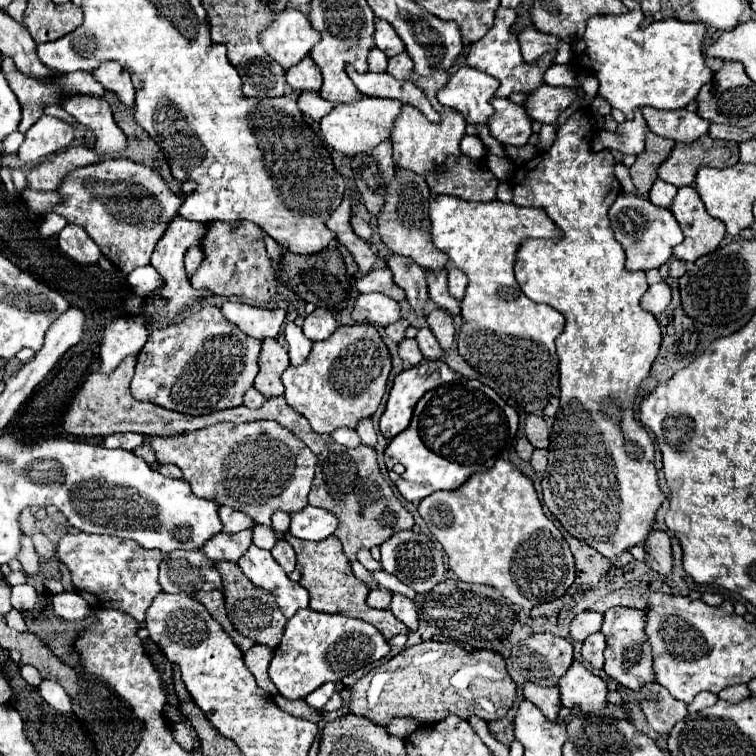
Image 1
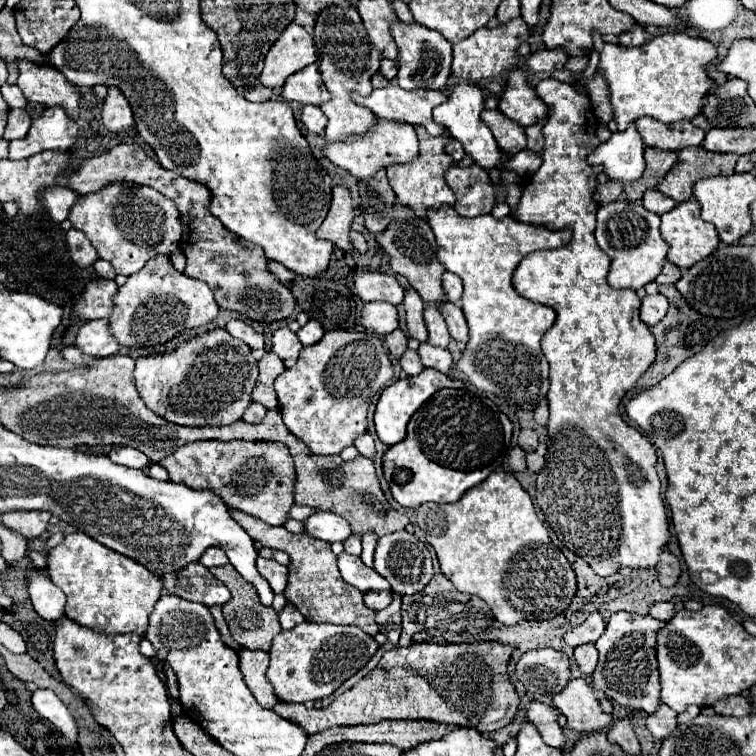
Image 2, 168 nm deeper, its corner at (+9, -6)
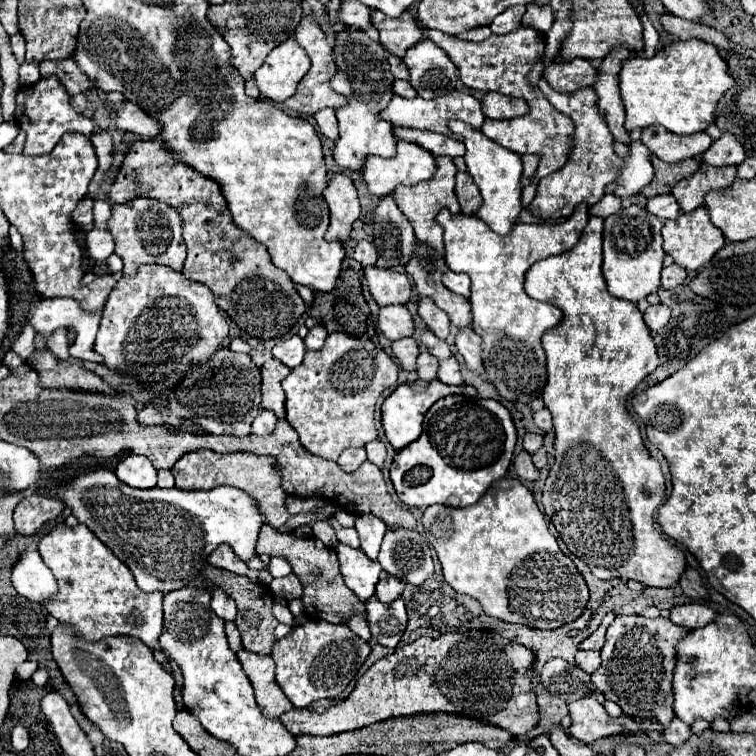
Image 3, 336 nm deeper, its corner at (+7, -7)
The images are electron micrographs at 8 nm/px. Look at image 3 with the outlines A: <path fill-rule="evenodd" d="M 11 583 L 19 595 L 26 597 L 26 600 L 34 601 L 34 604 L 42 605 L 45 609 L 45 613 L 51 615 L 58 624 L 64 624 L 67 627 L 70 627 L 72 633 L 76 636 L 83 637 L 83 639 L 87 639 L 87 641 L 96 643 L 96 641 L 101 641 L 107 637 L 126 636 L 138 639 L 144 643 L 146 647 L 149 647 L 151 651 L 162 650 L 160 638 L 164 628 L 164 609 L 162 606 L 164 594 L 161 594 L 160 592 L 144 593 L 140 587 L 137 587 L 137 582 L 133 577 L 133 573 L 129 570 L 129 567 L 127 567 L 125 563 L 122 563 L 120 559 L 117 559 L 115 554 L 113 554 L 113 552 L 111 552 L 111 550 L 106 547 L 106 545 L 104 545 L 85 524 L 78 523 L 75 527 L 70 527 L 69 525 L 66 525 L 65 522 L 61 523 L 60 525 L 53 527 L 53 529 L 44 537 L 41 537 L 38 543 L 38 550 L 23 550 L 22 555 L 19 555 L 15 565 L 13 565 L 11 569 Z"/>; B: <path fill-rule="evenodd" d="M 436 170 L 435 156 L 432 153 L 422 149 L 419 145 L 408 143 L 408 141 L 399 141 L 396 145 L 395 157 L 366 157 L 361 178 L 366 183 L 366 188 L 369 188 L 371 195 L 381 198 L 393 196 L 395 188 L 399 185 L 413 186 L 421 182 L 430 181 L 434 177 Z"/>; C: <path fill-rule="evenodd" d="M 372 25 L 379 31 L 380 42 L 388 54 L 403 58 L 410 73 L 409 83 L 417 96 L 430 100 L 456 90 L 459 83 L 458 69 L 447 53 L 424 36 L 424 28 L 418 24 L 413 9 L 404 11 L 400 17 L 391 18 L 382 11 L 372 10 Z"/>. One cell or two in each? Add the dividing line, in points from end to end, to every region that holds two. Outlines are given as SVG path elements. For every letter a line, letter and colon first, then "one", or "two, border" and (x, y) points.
A: two, border (38, 550), (37, 552), (42, 561), (51, 571), (57, 588), (47, 600), (44, 608)
B: one
C: two, border (424, 36), (413, 45), (402, 57)

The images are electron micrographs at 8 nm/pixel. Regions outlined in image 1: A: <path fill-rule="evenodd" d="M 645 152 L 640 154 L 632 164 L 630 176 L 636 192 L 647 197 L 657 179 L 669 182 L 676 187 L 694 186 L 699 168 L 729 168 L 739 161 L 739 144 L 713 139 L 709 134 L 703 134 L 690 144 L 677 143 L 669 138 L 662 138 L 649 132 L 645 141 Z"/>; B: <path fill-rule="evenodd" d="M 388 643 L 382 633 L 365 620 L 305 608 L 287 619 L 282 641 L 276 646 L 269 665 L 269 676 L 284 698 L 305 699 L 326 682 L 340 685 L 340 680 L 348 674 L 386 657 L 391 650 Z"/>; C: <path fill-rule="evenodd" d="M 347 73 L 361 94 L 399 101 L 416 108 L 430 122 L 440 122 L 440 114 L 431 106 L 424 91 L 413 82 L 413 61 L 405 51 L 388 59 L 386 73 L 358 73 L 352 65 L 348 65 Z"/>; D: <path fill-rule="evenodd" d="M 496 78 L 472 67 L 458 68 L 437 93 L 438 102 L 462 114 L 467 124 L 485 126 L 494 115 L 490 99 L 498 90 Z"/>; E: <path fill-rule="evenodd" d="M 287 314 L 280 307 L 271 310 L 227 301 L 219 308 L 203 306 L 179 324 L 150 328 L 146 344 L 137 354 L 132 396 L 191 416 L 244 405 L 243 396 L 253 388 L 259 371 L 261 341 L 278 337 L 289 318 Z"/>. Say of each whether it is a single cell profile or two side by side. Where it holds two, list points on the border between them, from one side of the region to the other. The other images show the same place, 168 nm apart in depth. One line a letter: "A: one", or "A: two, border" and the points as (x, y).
A: two, border (676, 142), (667, 158), (658, 167), (658, 178)
B: one
C: two, border (386, 73), (399, 79), (412, 79)
D: one
E: two, border (220, 307), (219, 309), (227, 319), (235, 323), (245, 333), (261, 340)

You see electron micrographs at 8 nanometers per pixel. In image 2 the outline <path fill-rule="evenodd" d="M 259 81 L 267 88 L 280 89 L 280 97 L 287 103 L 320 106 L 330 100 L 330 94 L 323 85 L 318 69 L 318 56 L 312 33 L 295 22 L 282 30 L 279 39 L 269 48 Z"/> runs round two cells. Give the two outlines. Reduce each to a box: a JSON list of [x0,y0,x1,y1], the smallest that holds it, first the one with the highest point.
[[259,22,318,89],[280,62,330,106]]

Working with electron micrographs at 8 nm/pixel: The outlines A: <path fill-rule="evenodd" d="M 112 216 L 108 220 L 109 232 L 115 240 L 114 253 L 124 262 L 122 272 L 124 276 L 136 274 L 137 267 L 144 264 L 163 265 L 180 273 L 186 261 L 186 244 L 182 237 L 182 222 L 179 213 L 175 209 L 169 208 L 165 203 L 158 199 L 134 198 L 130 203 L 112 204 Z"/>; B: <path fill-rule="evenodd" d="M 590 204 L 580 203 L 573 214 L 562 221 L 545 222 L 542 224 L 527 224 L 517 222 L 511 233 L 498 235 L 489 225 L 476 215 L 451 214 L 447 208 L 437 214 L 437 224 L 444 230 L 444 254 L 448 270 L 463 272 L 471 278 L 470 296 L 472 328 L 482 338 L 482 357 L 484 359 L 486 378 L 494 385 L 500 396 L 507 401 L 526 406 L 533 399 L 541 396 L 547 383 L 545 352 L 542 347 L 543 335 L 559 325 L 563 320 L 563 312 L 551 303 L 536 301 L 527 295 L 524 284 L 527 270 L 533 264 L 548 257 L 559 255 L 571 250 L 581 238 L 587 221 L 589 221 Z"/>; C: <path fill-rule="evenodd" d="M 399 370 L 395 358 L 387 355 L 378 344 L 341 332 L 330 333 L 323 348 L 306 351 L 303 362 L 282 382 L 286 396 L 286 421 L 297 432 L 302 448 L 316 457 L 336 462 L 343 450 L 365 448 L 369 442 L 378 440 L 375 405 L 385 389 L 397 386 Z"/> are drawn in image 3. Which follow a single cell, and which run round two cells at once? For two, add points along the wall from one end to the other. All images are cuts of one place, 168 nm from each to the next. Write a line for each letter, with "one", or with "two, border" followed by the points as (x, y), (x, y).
A: one
B: one
C: one

